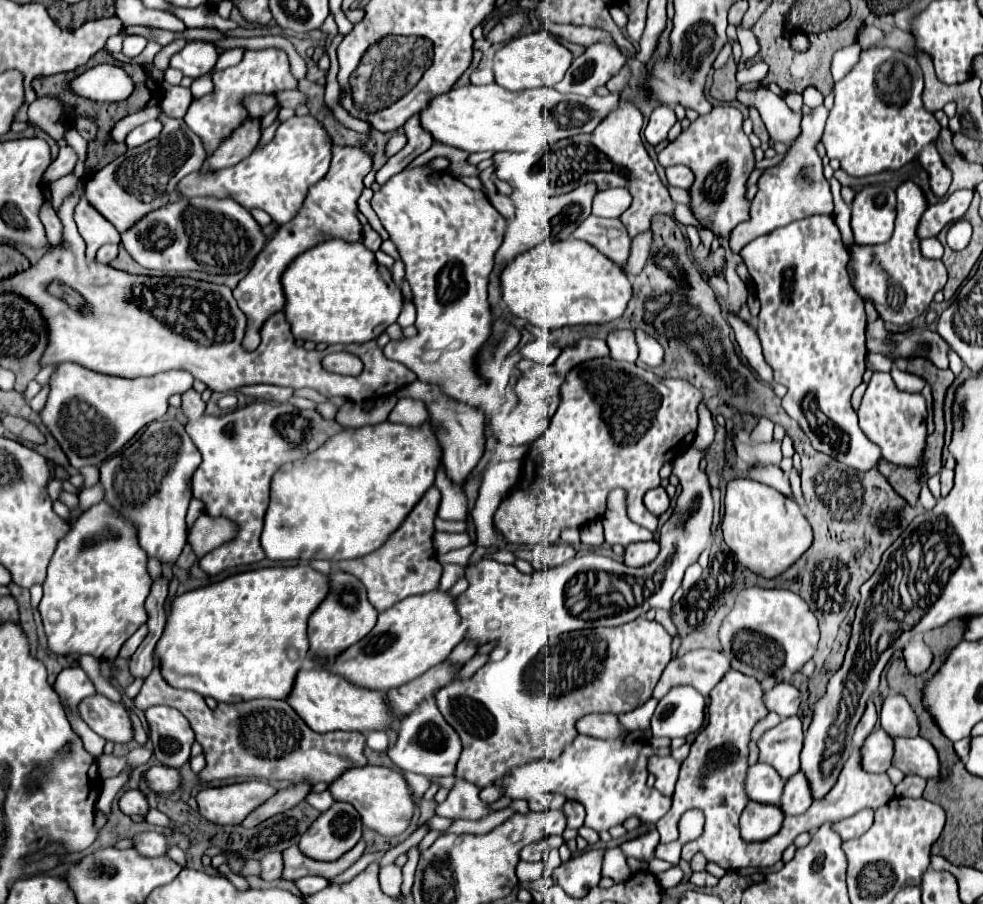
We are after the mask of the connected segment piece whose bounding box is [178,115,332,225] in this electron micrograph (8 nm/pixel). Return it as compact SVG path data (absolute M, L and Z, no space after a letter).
M294 115L288 121L282 121L274 133L274 139L264 147L256 147L246 159L234 167L218 171L194 171L178 183L182 197L216 197L216 199L234 199L242 207L266 211L274 223L288 223L298 209L302 207L308 189L318 183L330 167L332 159L332 141L326 129L310 115Z

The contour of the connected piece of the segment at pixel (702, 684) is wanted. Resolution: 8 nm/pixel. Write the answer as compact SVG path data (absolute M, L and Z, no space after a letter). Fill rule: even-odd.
M712 649L688 651L686 655L676 657L666 665L658 685L654 687L652 697L662 699L662 695L666 695L666 691L674 685L692 685L704 697L708 697L712 687L724 677L728 669L730 659L722 651Z

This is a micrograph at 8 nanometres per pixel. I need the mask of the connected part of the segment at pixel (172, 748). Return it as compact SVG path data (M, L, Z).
M150 707L146 711L148 739L154 751L160 747L160 761L166 767L182 767L190 759L194 731L190 723L172 707Z

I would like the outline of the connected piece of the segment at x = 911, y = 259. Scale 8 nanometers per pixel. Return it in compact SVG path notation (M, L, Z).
M906 181L896 189L896 197L896 220L892 239L888 243L872 247L854 245L850 257L856 271L856 293L864 299L870 299L884 321L904 325L926 313L936 291L940 291L946 283L946 267L942 265L942 261L924 259L920 255L920 240L916 235L916 227L928 207L922 191L914 183Z

